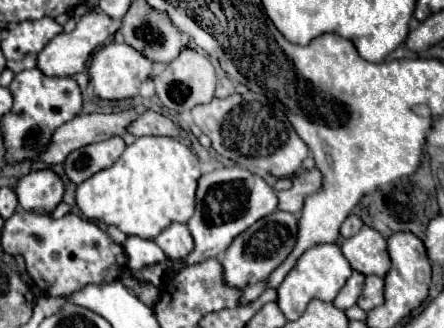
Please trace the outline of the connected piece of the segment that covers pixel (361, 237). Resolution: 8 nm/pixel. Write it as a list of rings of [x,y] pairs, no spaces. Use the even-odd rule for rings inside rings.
[[[363,226],[355,236],[347,238],[341,244],[341,250],[351,268],[365,276],[375,274],[383,278],[391,266],[385,238],[369,226]]]

